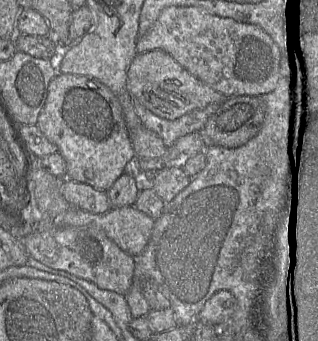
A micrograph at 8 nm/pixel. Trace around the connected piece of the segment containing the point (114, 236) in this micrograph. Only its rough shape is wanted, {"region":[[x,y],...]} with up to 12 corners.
{"region":[[135,207],[98,215],[71,208],[57,226],[96,228],[136,258],[154,221]]}

